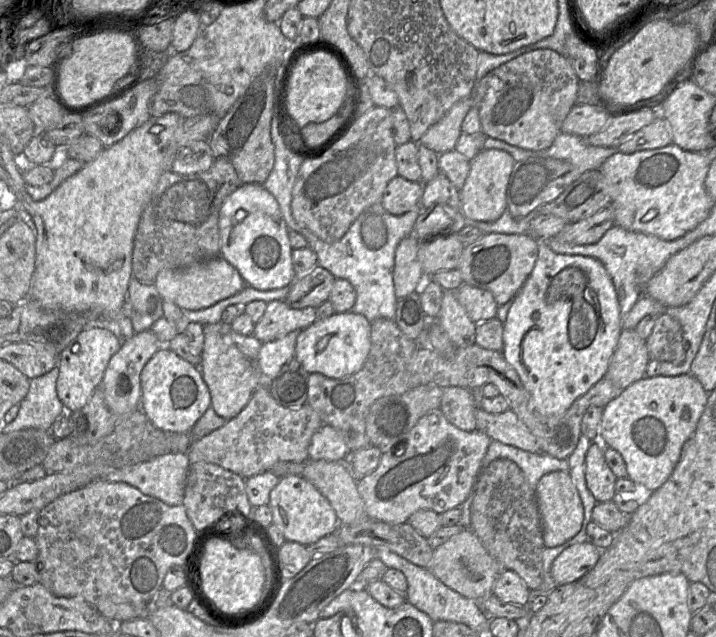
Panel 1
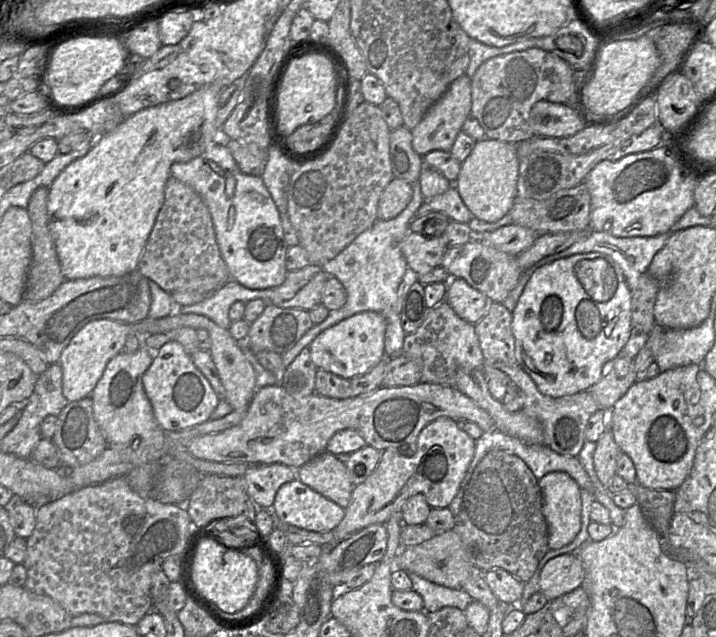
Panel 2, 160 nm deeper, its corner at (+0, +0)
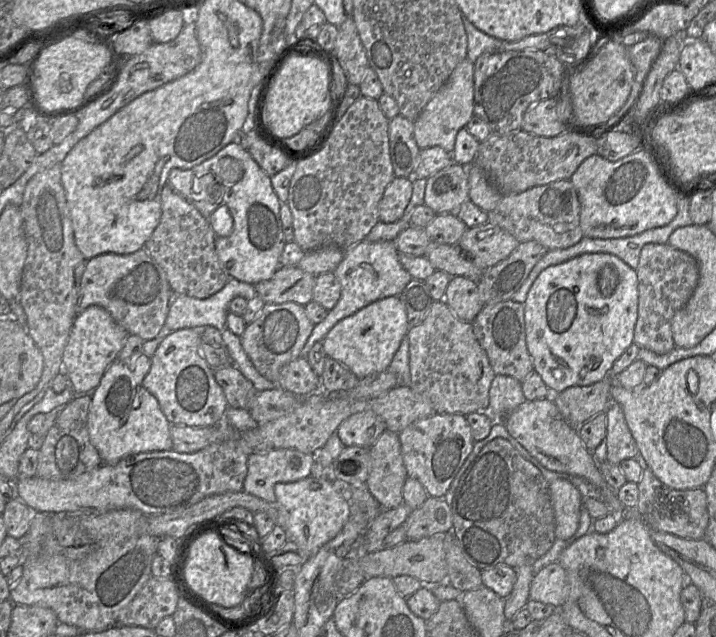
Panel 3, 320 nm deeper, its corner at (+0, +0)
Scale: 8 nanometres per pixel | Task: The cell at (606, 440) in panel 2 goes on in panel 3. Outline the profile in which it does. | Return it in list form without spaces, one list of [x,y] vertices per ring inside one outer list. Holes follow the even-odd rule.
[[[612,402],[604,413],[607,416],[606,461],[619,465],[626,459],[638,458],[639,451],[626,423],[622,408]]]

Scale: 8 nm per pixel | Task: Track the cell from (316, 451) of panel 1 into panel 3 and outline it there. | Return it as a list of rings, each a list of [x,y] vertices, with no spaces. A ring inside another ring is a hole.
[[[368,410],[351,415],[337,429],[345,447],[358,446],[370,449],[386,430],[384,420]]]

